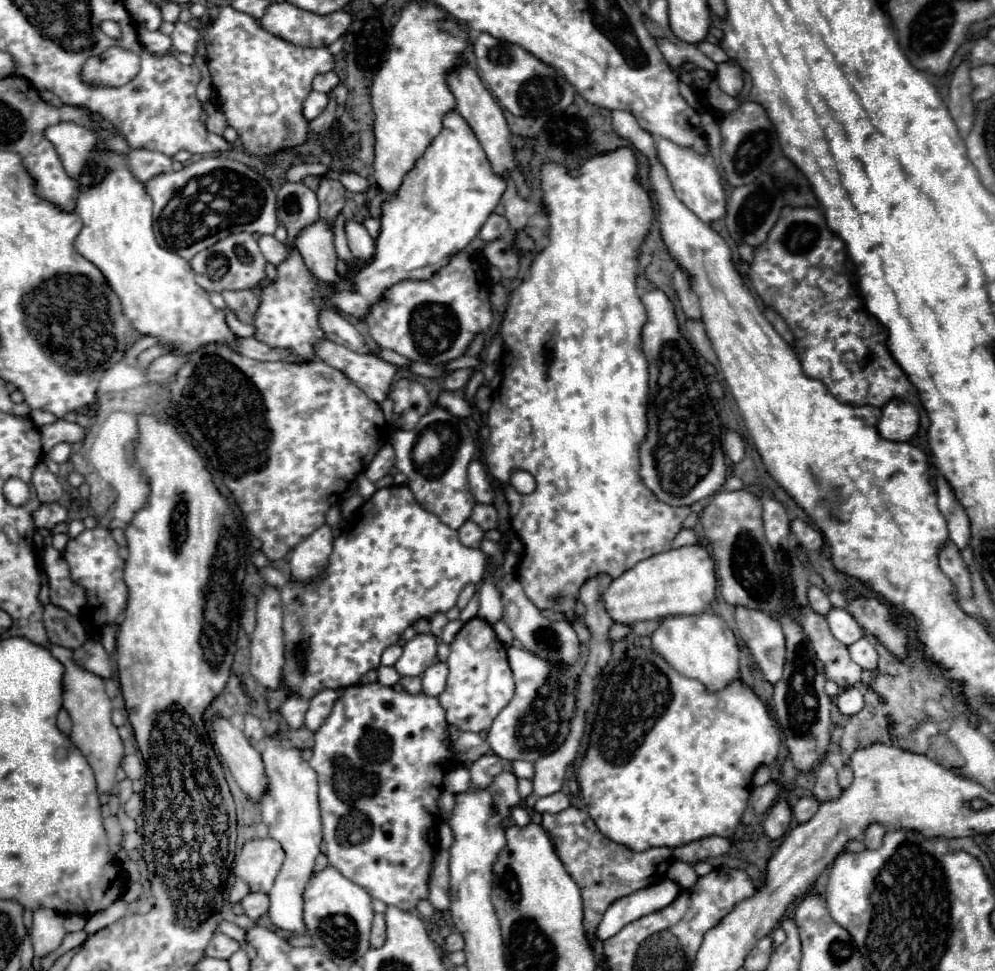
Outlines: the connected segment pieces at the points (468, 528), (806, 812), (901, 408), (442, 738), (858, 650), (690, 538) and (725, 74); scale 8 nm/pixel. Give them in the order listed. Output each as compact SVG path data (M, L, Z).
M467 521L467 523L459 529L459 539L461 539L463 545L473 547L473 549L479 549L479 547L481 547L481 541L485 539L485 533L481 531L479 525Z
M801 797L793 805L793 817L799 823L805 823L807 819L811 819L811 815L817 811L817 807L819 807L819 801L815 797Z
M891 399L881 411L877 429L889 441L909 441L919 429L919 415L911 403Z
M379 681L343 687L331 715L315 731L313 757L309 761L319 777L319 805L329 865L367 889L371 897L401 911L415 911L419 901L429 899L429 879L437 851L437 799L449 761L447 721L437 697L425 693L407 695Z
M859 639L855 641L853 645L849 645L849 655L851 659L861 665L865 671L875 671L877 669L877 663L879 663L879 655L875 651L875 645L869 641L869 639Z
M683 529L677 533L677 537L673 539L673 547L685 547L685 545L695 545L697 543L697 535L693 529Z
M735 59L719 63L715 77L717 77L719 89L731 97L735 97L743 87L743 69Z

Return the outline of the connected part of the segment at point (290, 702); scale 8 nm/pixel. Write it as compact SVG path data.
M289 693L287 699L279 707L281 707L281 715L285 717L285 721L289 723L291 729L303 727L303 719L305 719L305 711L309 707L309 699L303 699L299 693Z

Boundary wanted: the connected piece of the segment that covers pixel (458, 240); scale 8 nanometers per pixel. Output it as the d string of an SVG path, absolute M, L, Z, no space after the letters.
M451 111L443 119L443 131L433 139L433 143L427 147L425 155L413 165L413 169L405 175L401 187L391 195L389 199L383 201L381 205L381 229L379 237L375 239L375 255L359 263L359 267L351 267L351 275L339 283L323 283L311 275L307 265L303 263L301 253L287 243L287 257L277 265L277 277L273 281L265 281L261 285L261 297L259 297L259 309L255 311L253 327L255 327L255 339L273 347L273 349L285 349L291 351L299 361L311 363L317 361L315 347L325 341L325 333L319 327L319 313L325 307L333 307L339 313L345 313L353 319L365 319L367 311L379 299L383 297L383 291L393 287L399 281L423 281L431 279L441 267L445 267L459 251L463 251L473 237L477 237L481 225L487 221L487 217L493 213L497 207L503 191L505 191L505 179L493 175L491 165L487 161L487 155L477 141L475 133L467 125L467 121L457 113Z

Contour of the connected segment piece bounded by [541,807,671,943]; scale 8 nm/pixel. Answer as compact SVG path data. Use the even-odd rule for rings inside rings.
M569 807L559 813L543 813L541 825L547 831L561 863L565 865L565 871L573 877L573 881L583 891L583 927L587 933L589 943L595 941L597 925L601 923L603 913L607 907L639 889L649 887L651 883L659 883L665 879L669 863L671 863L671 849L669 847L651 847L647 851L631 851L625 845L619 845L611 839L607 839L587 811Z

